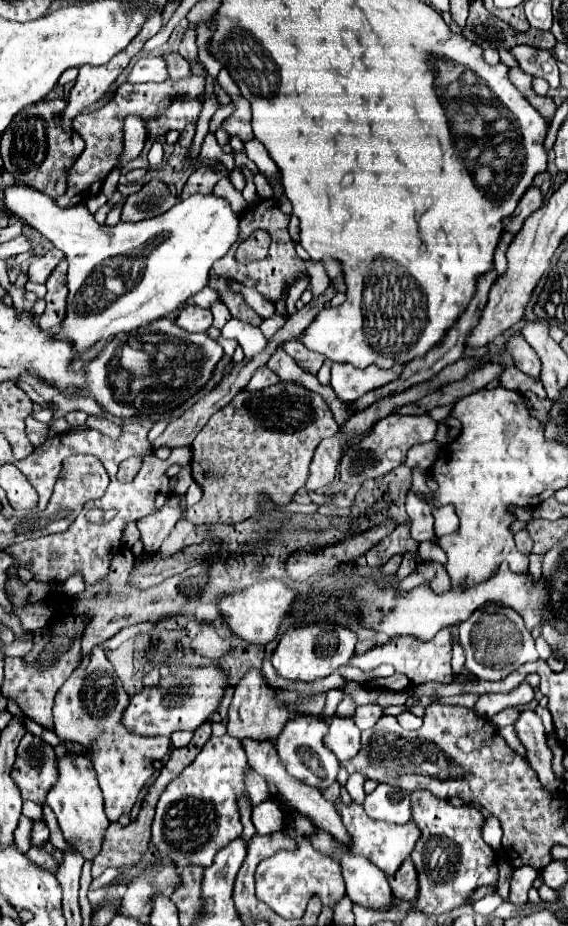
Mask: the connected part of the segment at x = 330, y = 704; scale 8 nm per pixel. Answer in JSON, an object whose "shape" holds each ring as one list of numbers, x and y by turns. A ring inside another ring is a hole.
{"shape":[[329,689,327,691,327,705,325,705,325,709,323,709,321,715,325,715,325,717,333,715,335,713,335,707,341,703,343,697,345,697,345,693,341,689]]}

